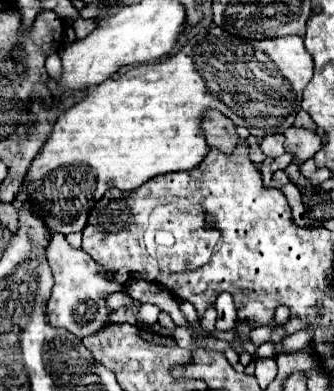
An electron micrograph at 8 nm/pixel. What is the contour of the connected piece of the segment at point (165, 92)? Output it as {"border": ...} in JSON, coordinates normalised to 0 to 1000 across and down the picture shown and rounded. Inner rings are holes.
{"border":[[[662,72],[602,82],[494,159],[422,164],[356,199],[320,199],[171,302],[123,389],[93,409],[69,471],[93,537],[111,542],[111,552],[123,547],[153,598],[177,593],[201,604],[213,593],[243,593],[272,532],[326,481],[344,476],[386,491],[428,476],[458,450],[584,430],[620,389],[620,363],[602,353],[602,297],[614,297],[626,276],[650,276],[769,353],[829,343],[877,317],[883,292],[901,281],[907,225],[931,199],[937,148],[919,138],[907,97],[895,92],[722,102]]]}

